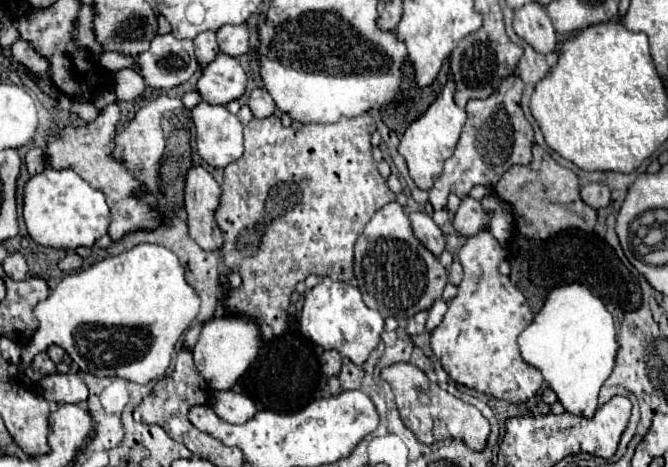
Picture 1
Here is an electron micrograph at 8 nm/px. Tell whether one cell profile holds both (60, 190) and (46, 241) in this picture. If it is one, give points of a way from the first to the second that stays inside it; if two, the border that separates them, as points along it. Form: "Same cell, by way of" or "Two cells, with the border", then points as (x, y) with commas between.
Same cell, by way of (42, 201), (39, 216)

